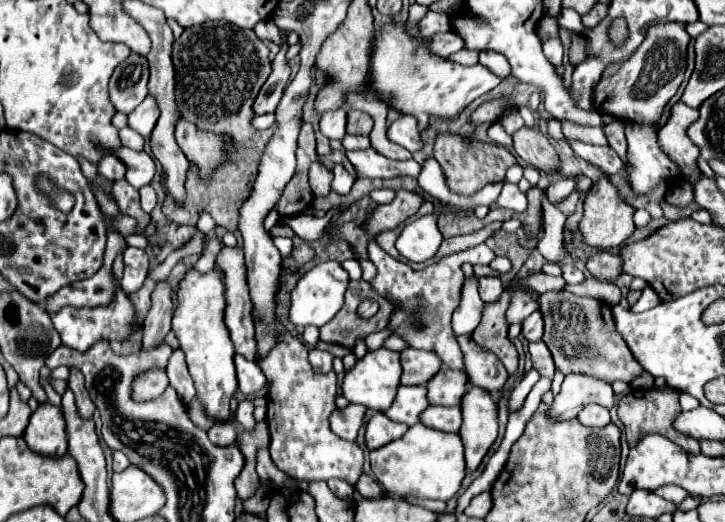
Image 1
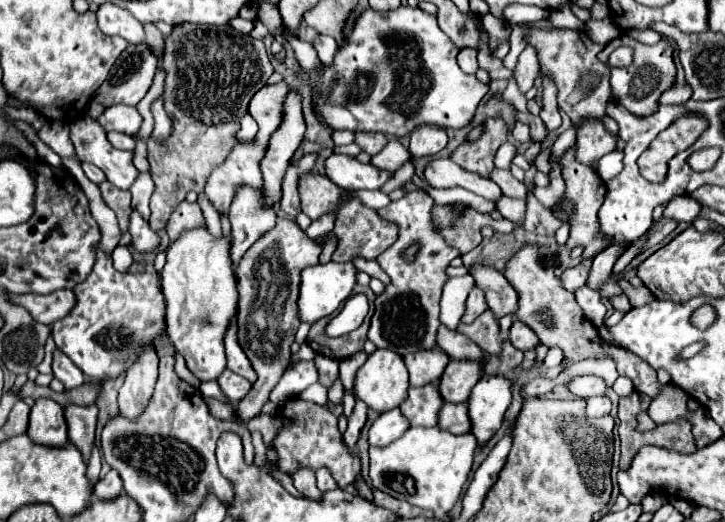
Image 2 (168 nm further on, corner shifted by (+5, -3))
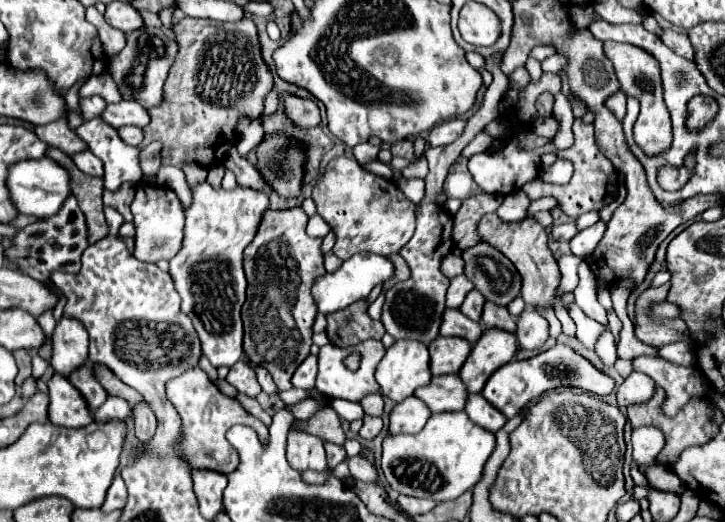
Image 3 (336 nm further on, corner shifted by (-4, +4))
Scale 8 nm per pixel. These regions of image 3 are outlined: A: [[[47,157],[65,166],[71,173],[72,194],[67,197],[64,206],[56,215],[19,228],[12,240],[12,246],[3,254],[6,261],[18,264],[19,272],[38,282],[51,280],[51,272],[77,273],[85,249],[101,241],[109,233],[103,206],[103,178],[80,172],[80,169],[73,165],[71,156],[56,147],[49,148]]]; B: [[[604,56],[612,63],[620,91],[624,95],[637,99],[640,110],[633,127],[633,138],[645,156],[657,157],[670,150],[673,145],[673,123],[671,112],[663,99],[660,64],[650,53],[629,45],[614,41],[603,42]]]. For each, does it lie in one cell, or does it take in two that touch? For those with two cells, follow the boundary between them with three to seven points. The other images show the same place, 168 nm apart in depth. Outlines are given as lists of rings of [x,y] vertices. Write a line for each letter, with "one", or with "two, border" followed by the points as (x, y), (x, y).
A: two, border (73, 193), (85, 218), (87, 242), (89, 244)
B: one

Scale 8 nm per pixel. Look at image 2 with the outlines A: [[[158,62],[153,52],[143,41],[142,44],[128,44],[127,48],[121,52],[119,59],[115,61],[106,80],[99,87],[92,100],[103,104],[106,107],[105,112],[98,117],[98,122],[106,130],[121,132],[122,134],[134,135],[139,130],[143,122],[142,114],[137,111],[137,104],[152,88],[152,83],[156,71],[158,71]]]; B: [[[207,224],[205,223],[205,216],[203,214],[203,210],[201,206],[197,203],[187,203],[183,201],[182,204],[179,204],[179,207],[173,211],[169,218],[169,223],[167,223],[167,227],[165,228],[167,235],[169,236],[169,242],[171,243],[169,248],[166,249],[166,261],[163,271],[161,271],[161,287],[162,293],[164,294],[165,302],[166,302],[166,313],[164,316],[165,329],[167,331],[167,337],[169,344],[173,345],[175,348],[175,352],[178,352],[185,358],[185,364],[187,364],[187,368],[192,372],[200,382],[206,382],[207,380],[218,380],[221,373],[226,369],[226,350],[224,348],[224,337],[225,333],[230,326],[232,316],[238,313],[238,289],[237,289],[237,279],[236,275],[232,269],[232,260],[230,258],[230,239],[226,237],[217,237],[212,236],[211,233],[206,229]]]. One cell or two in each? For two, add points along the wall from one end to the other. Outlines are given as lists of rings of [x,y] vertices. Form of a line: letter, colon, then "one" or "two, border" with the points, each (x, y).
A: two, border (106, 107), (119, 103), (135, 107)
B: two, border (205, 228), (199, 227), (184, 231), (172, 243)

